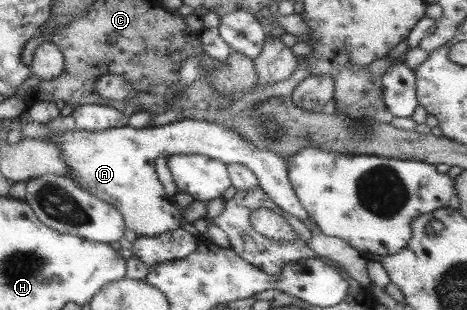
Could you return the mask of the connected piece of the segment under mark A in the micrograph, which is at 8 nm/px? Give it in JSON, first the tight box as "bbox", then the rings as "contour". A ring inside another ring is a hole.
{"bbox":[20,116,309,237],"contour":[[[26,116],[20,121],[20,131],[22,138],[52,140],[61,160],[70,170],[72,181],[81,190],[110,204],[121,215],[125,229],[137,237],[153,237],[181,228],[181,210],[165,195],[153,167],[155,158],[177,153],[202,154],[220,160],[224,165],[237,163],[246,166],[258,180],[257,188],[278,206],[278,210],[292,222],[301,221],[308,228],[306,218],[309,216],[291,188],[283,158],[269,150],[251,146],[233,129],[225,128],[221,123],[182,118],[154,127],[131,128],[125,125],[105,130],[75,129],[52,133],[47,125],[33,122]]]}

